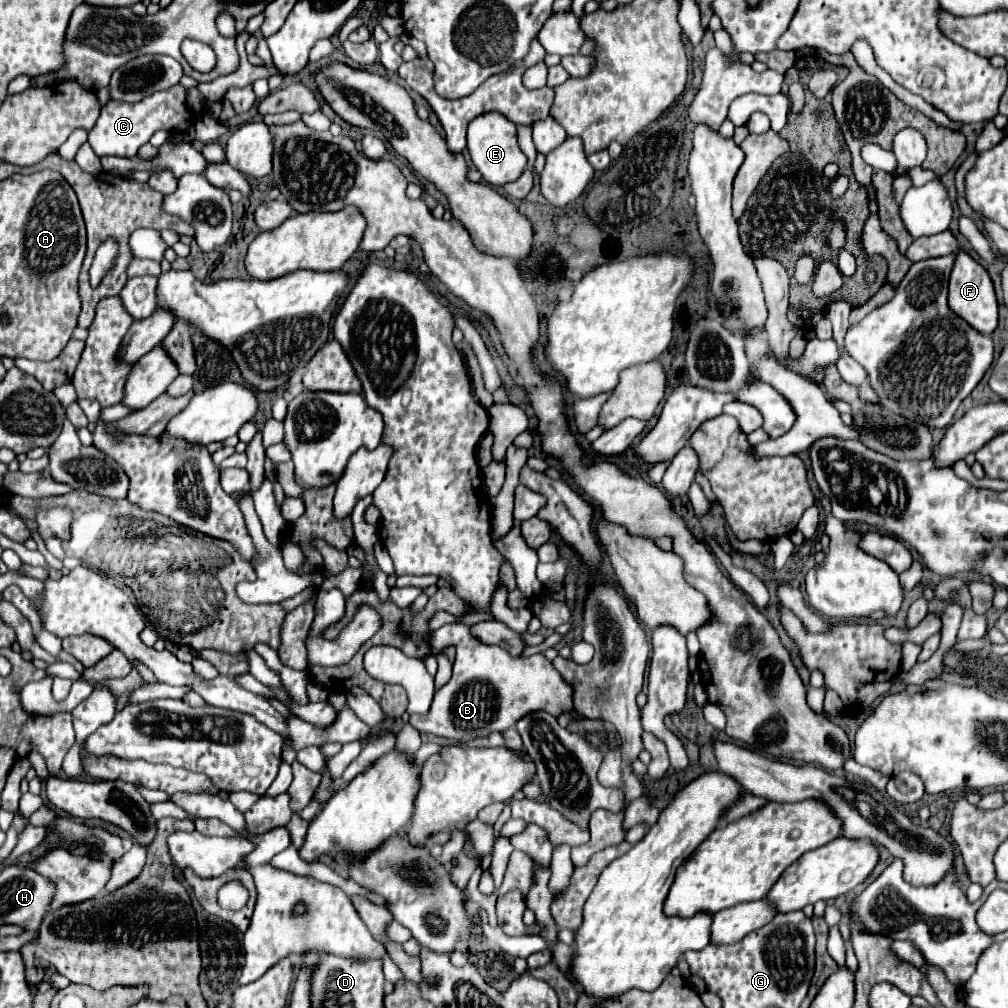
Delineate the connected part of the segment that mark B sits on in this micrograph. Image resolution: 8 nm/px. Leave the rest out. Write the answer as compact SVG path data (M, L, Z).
M443 625L437 631L433 631L431 645L438 650L438 644L452 644L457 649L457 657L453 663L453 675L447 685L435 691L435 699L431 709L425 715L410 715L409 723L419 729L421 733L431 733L437 737L445 737L451 741L475 741L485 739L495 731L507 731L515 727L515 721L519 717L525 717L529 713L547 711L551 715L565 713L573 709L571 701L571 687L561 679L561 675L555 671L551 661L547 661L541 653L531 657L511 657L505 649L499 649L497 645L485 645L469 635L467 625Z

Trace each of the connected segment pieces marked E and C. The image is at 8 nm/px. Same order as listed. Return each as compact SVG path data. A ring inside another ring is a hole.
M483 113L471 121L467 129L467 151L473 165L489 185L505 185L509 181L515 181L527 165L527 157L517 143L517 125L503 113Z
M175 85L167 91L153 93L139 103L109 101L101 109L97 123L89 131L89 143L99 157L105 157L105 155L131 157L139 151L139 147L143 143L147 143L151 139L151 135L155 131L167 129L169 133L175 133L175 131L179 131L179 125L181 125L181 131L185 131L187 125L191 123L191 119L193 119L193 115L189 113L189 109L185 105L185 89L181 85Z

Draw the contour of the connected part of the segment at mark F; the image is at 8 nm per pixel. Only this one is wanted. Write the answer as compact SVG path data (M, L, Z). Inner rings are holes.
M957 251L957 259L949 279L949 307L983 335L991 335L999 323L999 303L993 281L987 269L977 263L967 251Z

